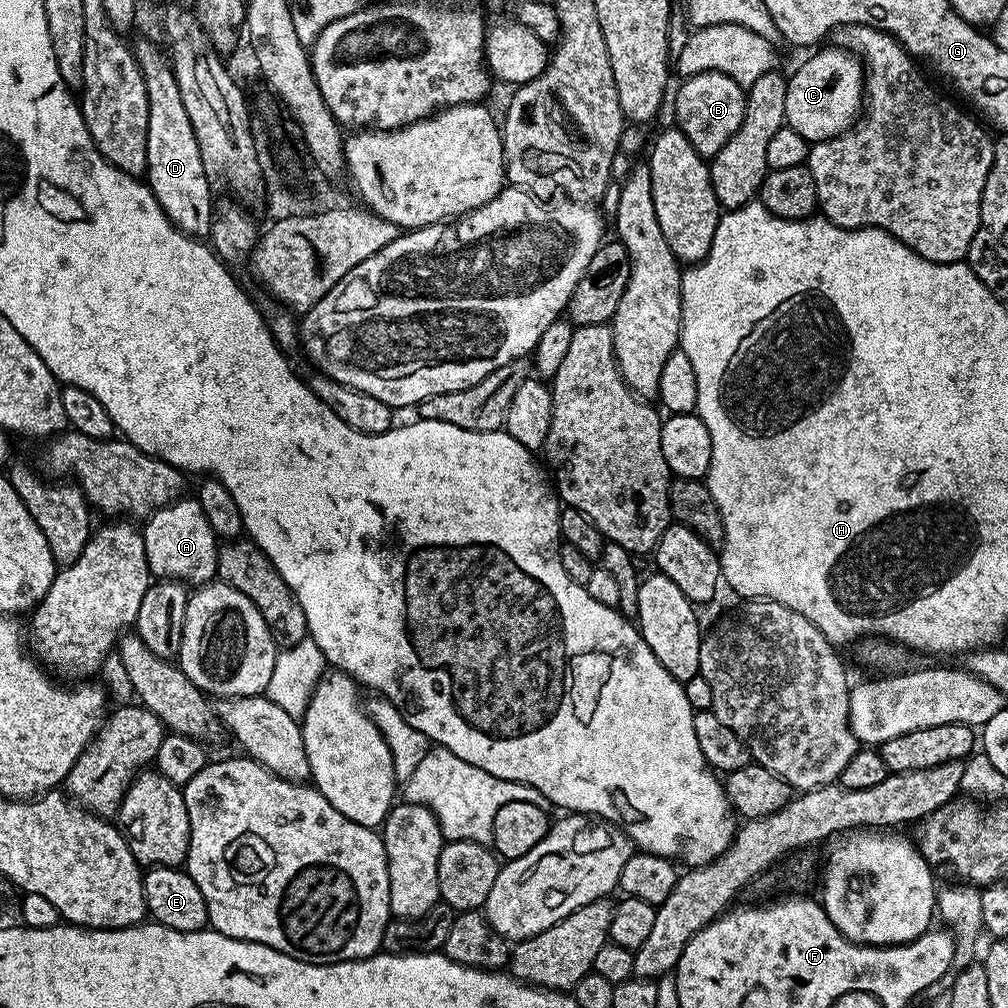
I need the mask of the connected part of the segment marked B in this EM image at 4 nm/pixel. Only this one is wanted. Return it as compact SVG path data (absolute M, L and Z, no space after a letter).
M703 72L687 77L684 85L676 92L676 120L675 127L680 129L686 138L690 138L690 146L698 150L698 154L711 158L730 142L734 130L742 126L742 118L746 110L745 89L740 87L734 78L721 72Z

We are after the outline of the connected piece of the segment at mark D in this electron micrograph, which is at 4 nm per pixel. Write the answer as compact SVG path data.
M140 40L134 44L134 51L138 66L144 75L146 94L150 102L146 138L146 183L151 188L154 198L158 198L158 206L162 206L162 210L175 228L193 238L207 237L212 231L214 215L211 188L213 185L202 166L202 154L198 154L198 138L194 138L194 126L190 126L190 117L186 115L186 109L182 106L182 97L169 57L162 48L160 53L159 46L151 44L148 40Z

